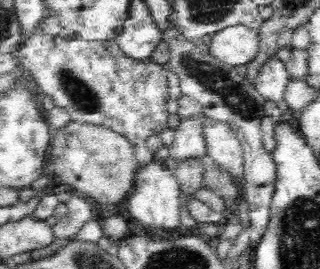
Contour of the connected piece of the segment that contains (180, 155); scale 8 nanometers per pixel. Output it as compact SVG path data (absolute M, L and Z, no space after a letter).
M203 113L192 118L181 120L176 127L174 141L168 146L168 157L176 162L176 166L168 167L171 172L178 170L178 164L184 160L202 160L206 156L206 145L202 135Z

